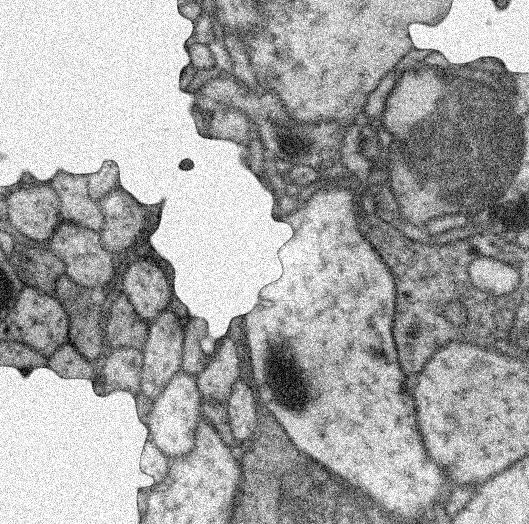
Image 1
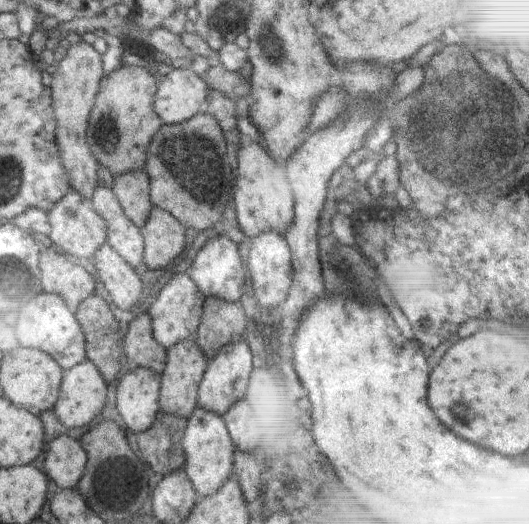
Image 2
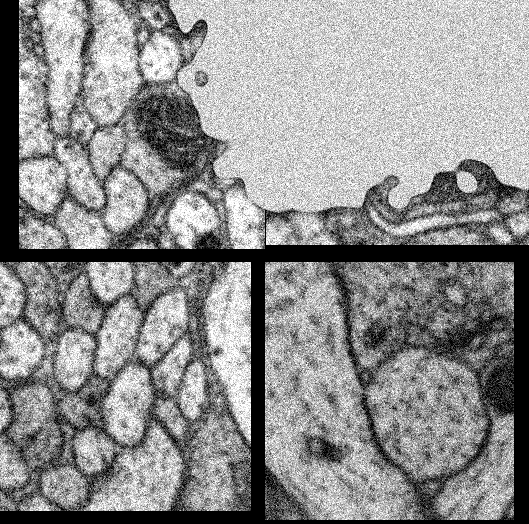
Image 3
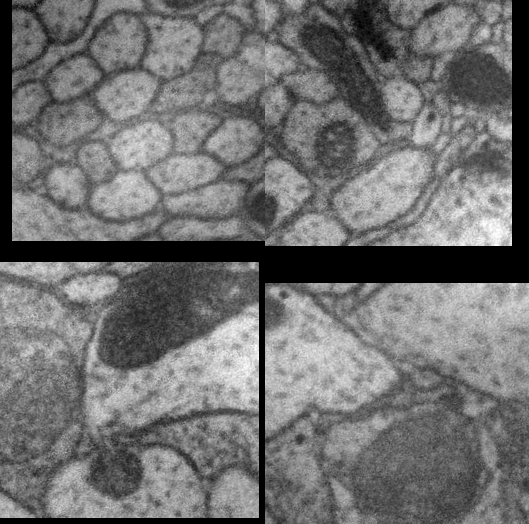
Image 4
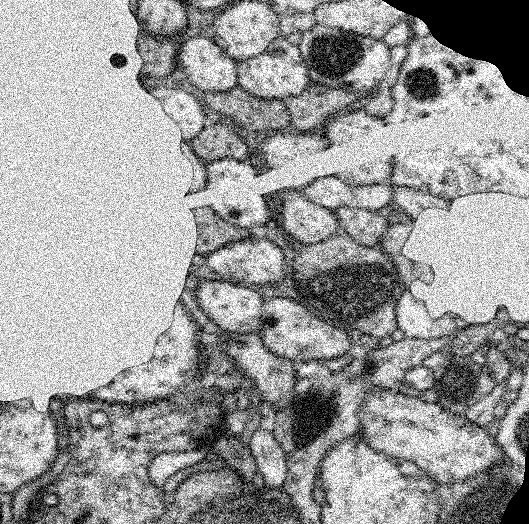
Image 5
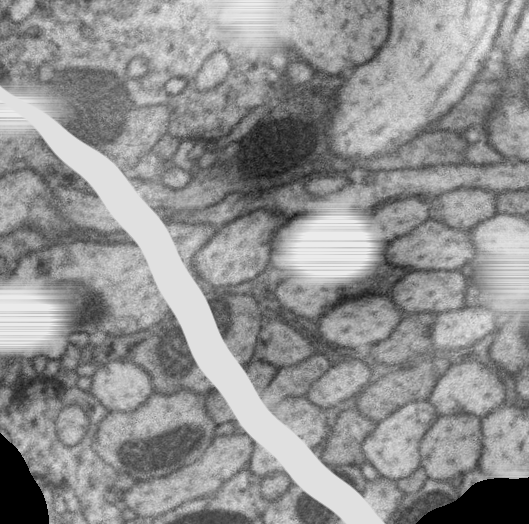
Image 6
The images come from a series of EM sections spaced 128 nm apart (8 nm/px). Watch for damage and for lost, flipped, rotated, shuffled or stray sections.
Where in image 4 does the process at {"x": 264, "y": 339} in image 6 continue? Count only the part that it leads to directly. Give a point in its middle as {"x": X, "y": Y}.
{"x": 269, "y": 107}

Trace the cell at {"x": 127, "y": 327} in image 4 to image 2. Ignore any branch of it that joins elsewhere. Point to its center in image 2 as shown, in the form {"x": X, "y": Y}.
{"x": 368, "y": 386}

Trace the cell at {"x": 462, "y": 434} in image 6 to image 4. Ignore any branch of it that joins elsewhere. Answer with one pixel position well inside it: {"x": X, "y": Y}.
{"x": 118, "y": 45}

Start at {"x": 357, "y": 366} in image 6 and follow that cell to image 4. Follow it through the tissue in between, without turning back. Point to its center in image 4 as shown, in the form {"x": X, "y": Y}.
{"x": 239, "y": 79}

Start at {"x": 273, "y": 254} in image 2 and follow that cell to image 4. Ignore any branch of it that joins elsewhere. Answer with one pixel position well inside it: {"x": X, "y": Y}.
{"x": 317, "y": 235}

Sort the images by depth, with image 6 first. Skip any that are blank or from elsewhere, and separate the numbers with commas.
6, 2, 5, 3, 1, 4

